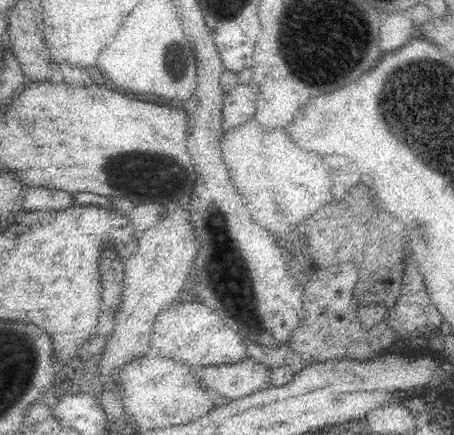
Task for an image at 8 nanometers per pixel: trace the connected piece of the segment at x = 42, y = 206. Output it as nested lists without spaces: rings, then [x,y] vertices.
[[[29,187],[24,193],[24,212],[41,210],[64,210],[73,206],[72,194],[48,189],[46,187]]]

